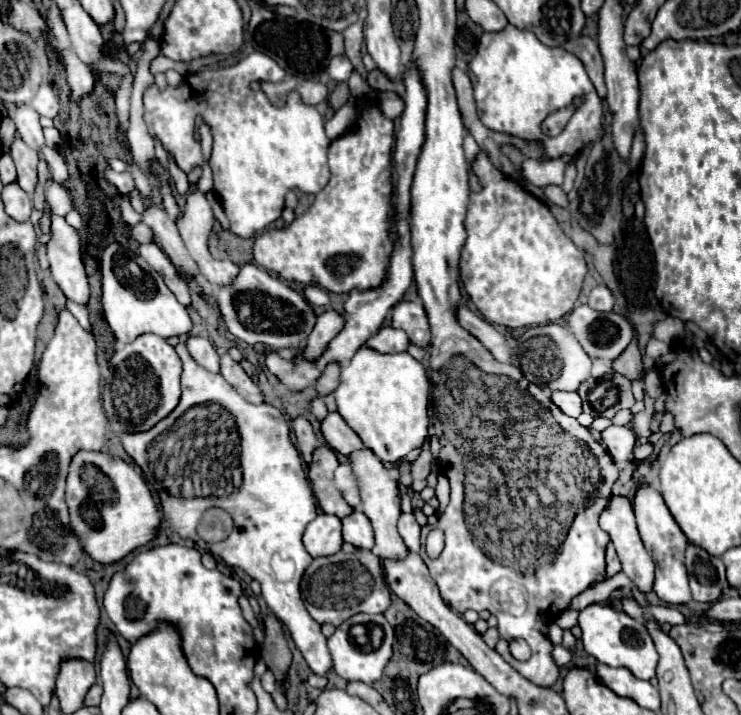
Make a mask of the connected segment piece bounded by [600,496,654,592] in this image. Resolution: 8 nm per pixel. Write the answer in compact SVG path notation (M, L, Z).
M612 496L606 510L602 512L600 516L600 526L610 534L614 546L616 546L616 552L618 552L618 558L622 562L622 572L636 584L636 588L640 592L652 592L652 584L654 584L654 562L652 562L652 556L646 552L642 540L640 540L640 534L638 534L638 528L636 528L636 520L634 520L634 510L632 510L632 504L628 498L624 496Z

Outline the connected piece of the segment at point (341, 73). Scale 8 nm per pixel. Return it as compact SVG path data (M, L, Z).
M336 56L326 66L326 72L334 82L346 82L352 70L354 70L354 66L350 64L350 60L346 56Z

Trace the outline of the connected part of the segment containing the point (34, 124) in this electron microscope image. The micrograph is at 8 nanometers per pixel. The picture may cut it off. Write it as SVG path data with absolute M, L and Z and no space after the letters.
M18 106L16 116L14 116L16 128L20 138L32 148L32 150L42 150L44 146L44 136L42 136L42 126L38 124L38 114L30 106Z

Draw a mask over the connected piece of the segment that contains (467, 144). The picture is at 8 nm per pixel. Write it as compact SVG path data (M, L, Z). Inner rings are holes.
M468 134L464 138L464 152L466 152L466 160L468 160L468 166L472 166L472 162L476 160L476 156L480 154L480 146L476 144L476 140Z

